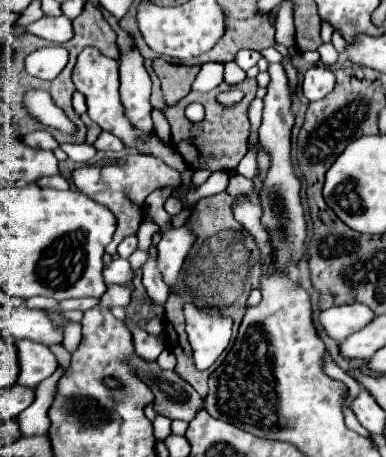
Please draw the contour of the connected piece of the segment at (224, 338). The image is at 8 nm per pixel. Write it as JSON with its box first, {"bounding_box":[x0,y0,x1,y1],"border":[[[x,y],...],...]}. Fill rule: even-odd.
{"bounding_box":[183,303,233,369],"border":[[[191,303],[183,305],[183,313],[195,365],[197,369],[207,369],[229,345],[233,319],[223,313],[205,313]]]}

